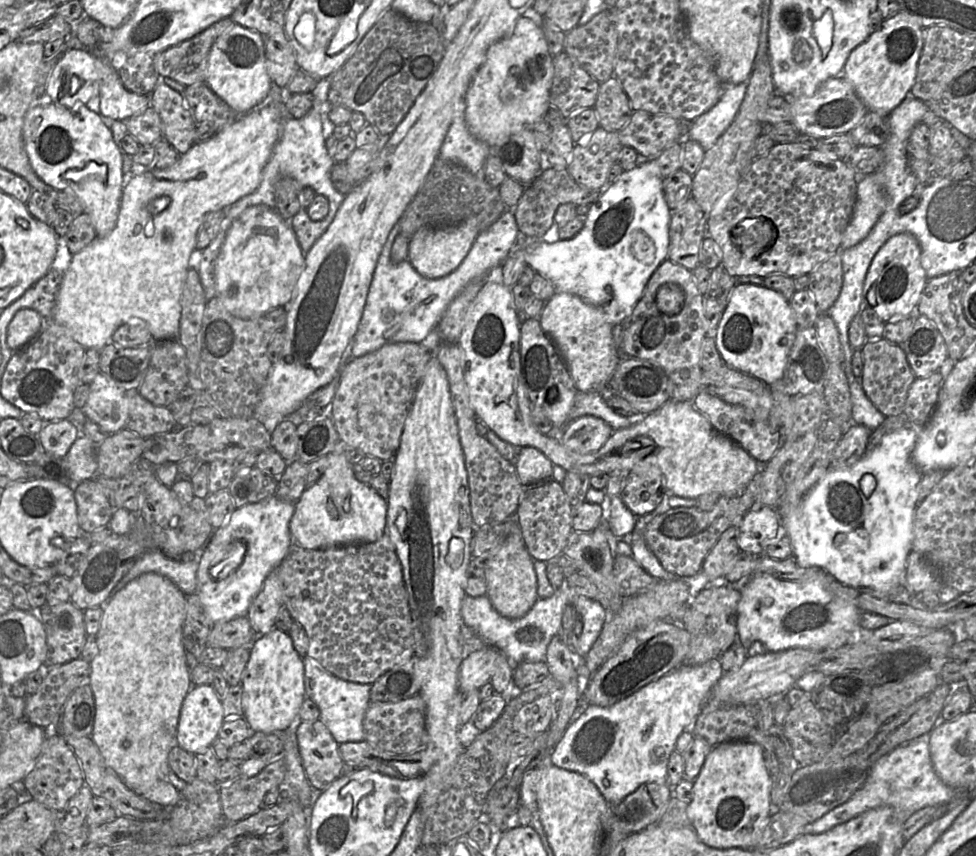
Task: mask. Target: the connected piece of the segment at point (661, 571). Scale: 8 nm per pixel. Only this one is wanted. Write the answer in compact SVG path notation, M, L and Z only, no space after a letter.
M667 494L662 499L661 503L650 513L642 515L637 517L635 528L633 532L628 537L629 542L632 546L633 551L633 559L645 570L647 571L652 577L658 579L658 580L674 580L677 578L691 578L691 577L679 577L663 568L660 561L656 557L656 555L651 551L651 549L646 544L644 537L643 537L643 531L648 523L650 523L656 516L661 515L665 513L666 511L670 510L671 506L669 504L670 495Z

